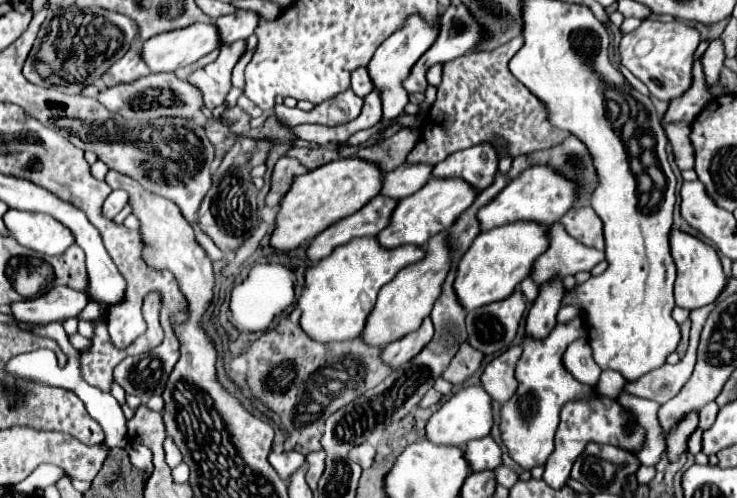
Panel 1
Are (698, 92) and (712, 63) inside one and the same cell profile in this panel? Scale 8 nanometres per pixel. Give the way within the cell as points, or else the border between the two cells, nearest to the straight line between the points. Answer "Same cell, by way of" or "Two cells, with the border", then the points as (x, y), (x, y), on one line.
Two cells, with the border (701, 57), (701, 65), (703, 65), (705, 83), (708, 84), (708, 86), (710, 86)

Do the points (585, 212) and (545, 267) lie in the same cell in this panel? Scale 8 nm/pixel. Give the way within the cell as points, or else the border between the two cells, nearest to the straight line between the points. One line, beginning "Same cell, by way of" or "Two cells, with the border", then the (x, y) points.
Two cells, with the border (560, 222), (565, 231), (573, 239), (579, 241), (579, 243), (587, 247), (594, 247), (599, 251), (604, 250)

